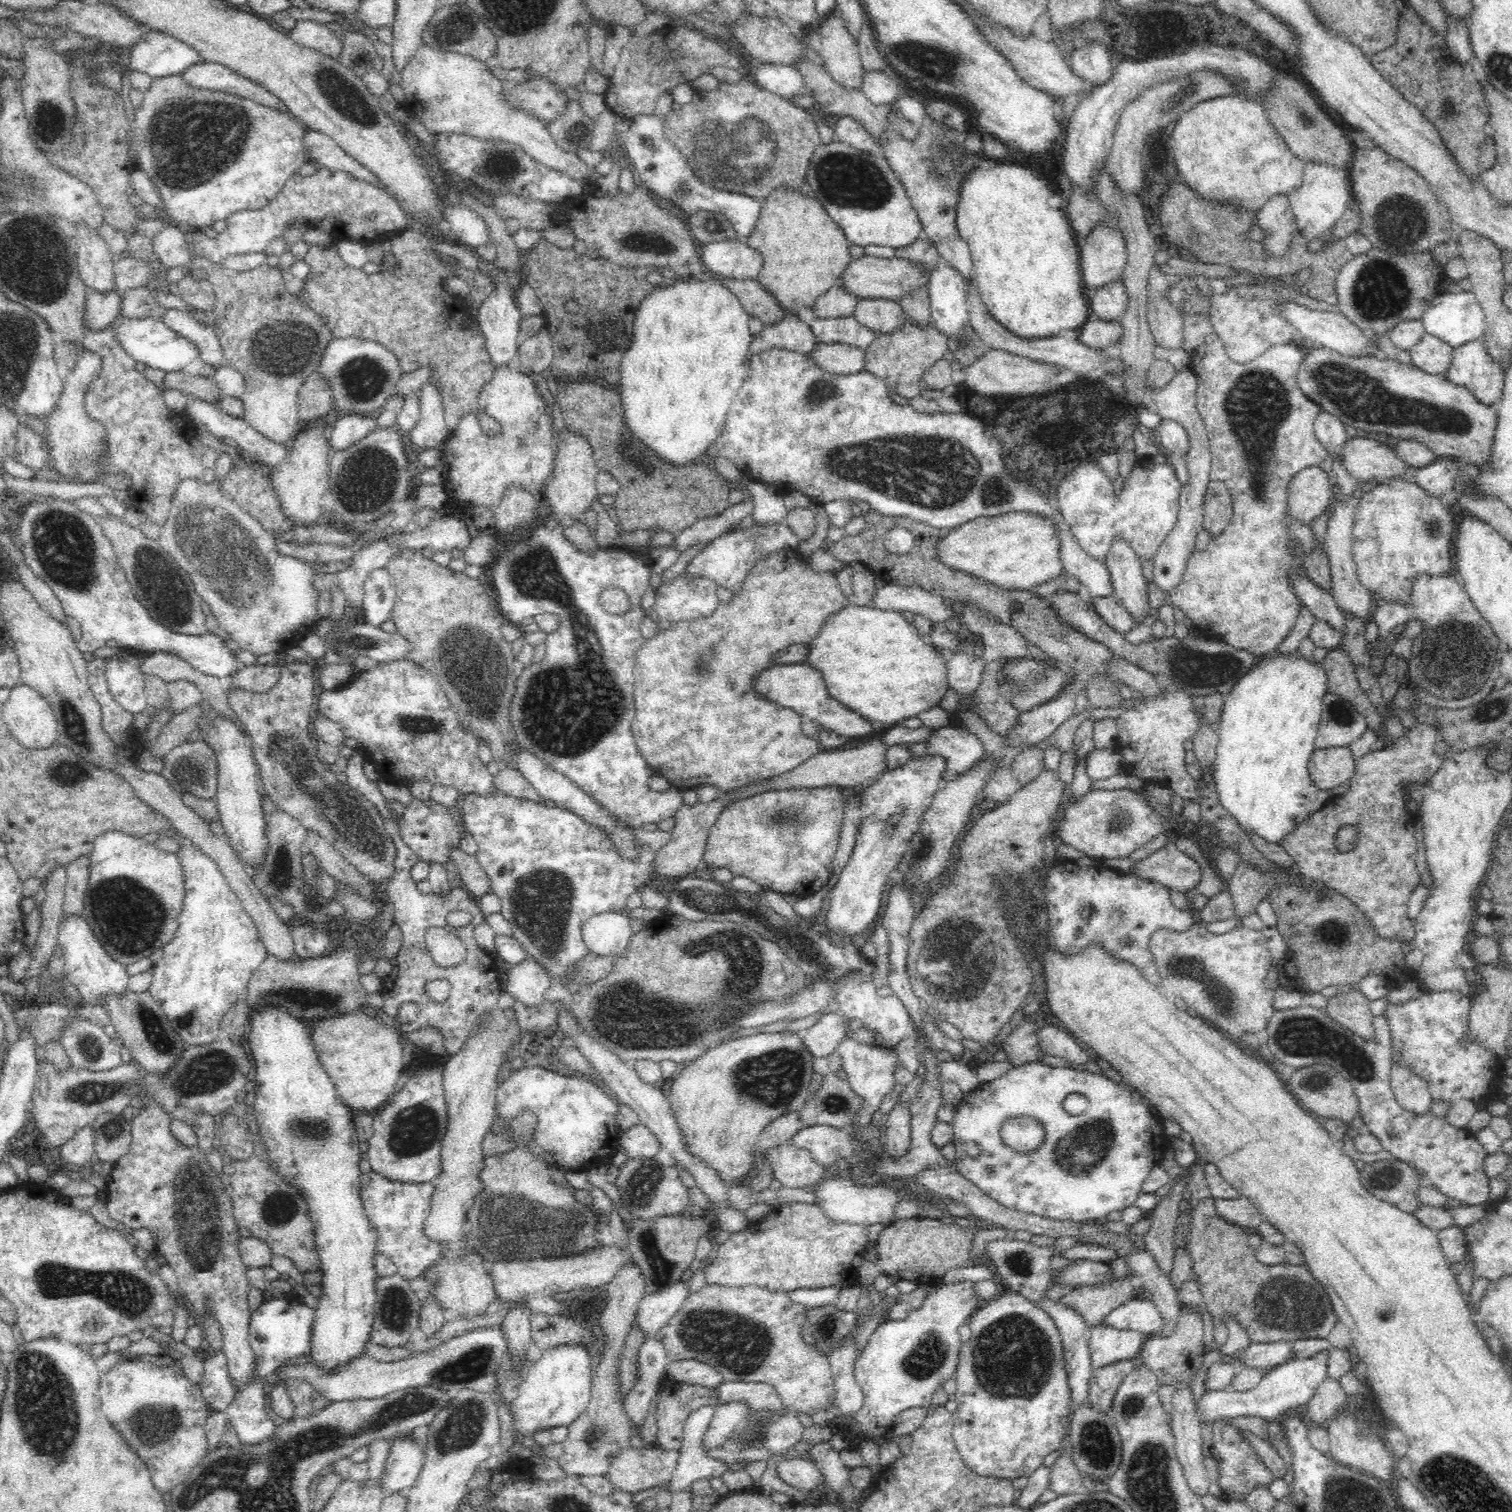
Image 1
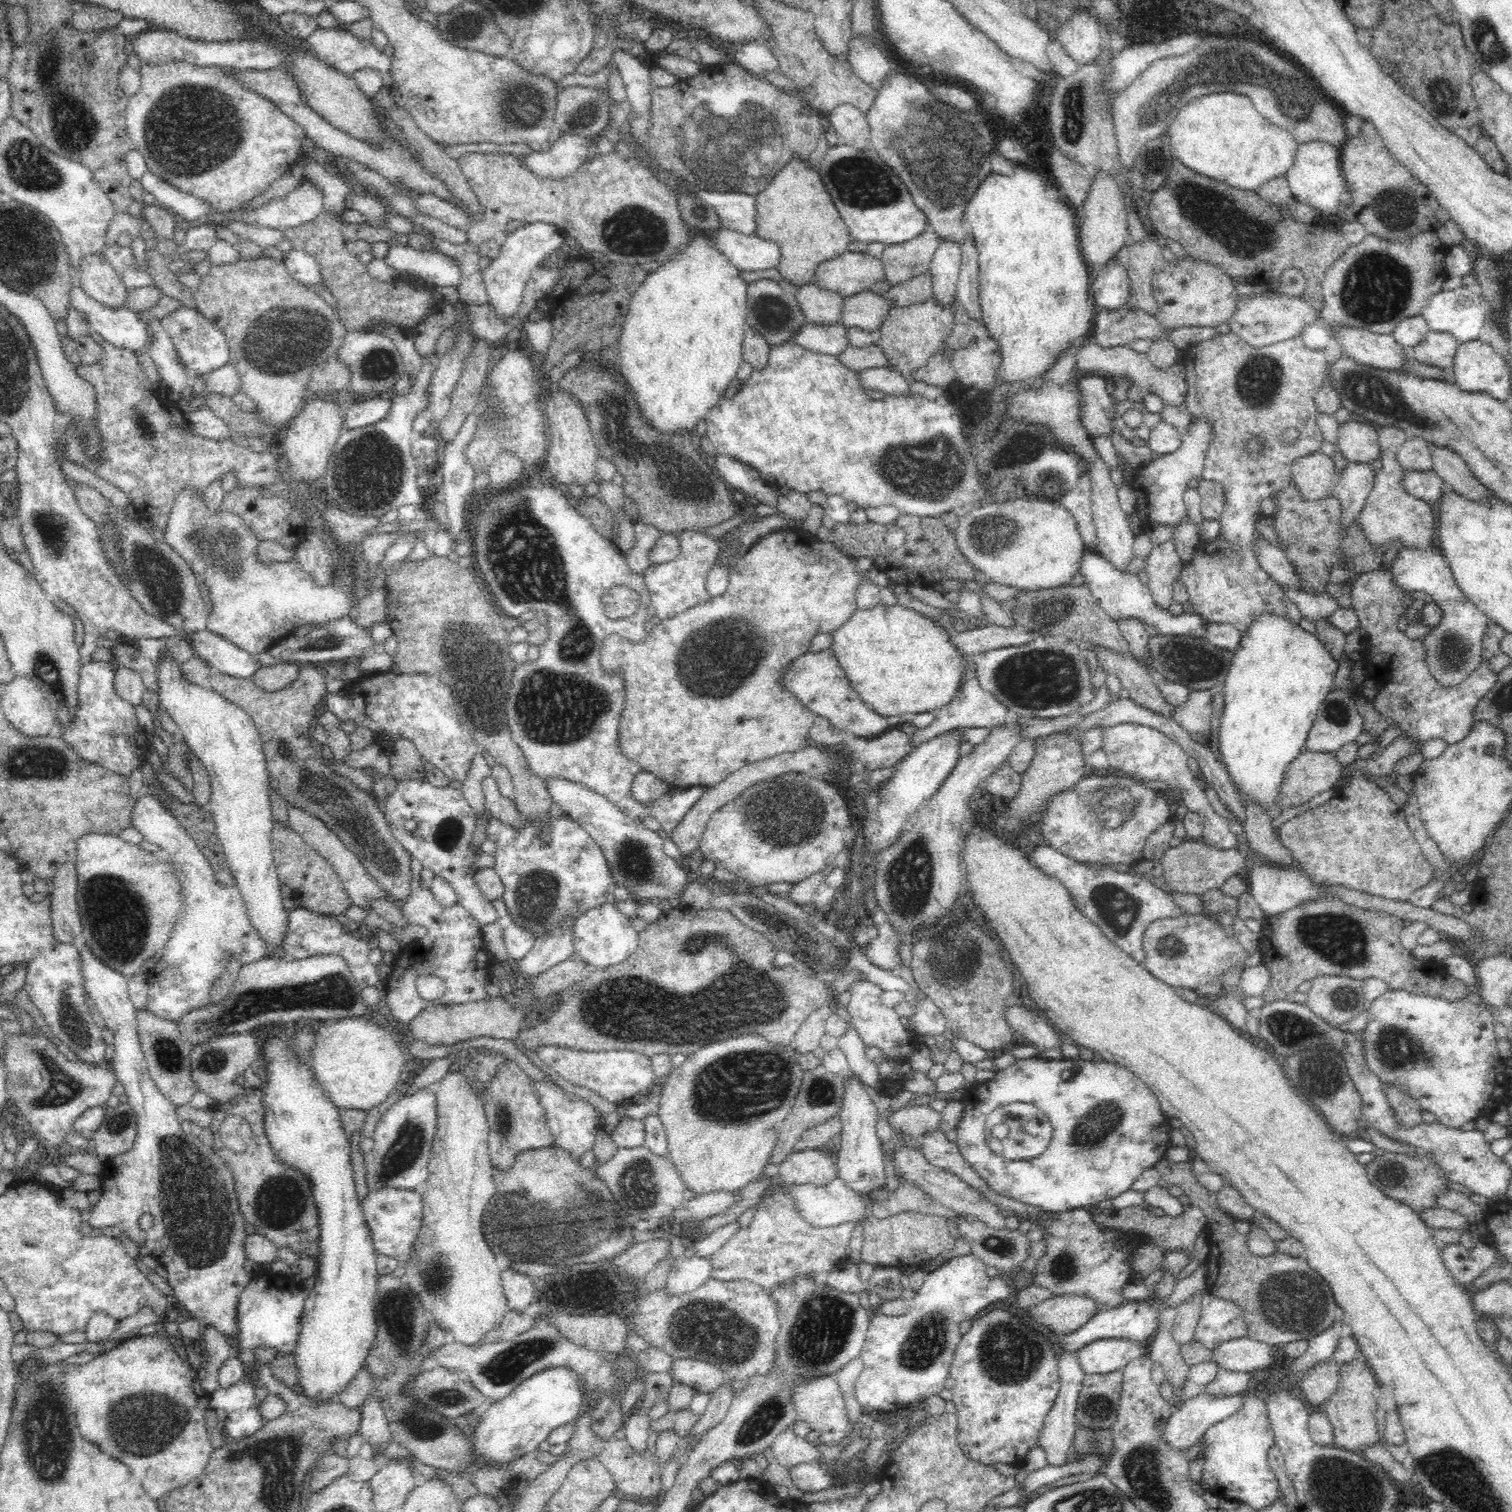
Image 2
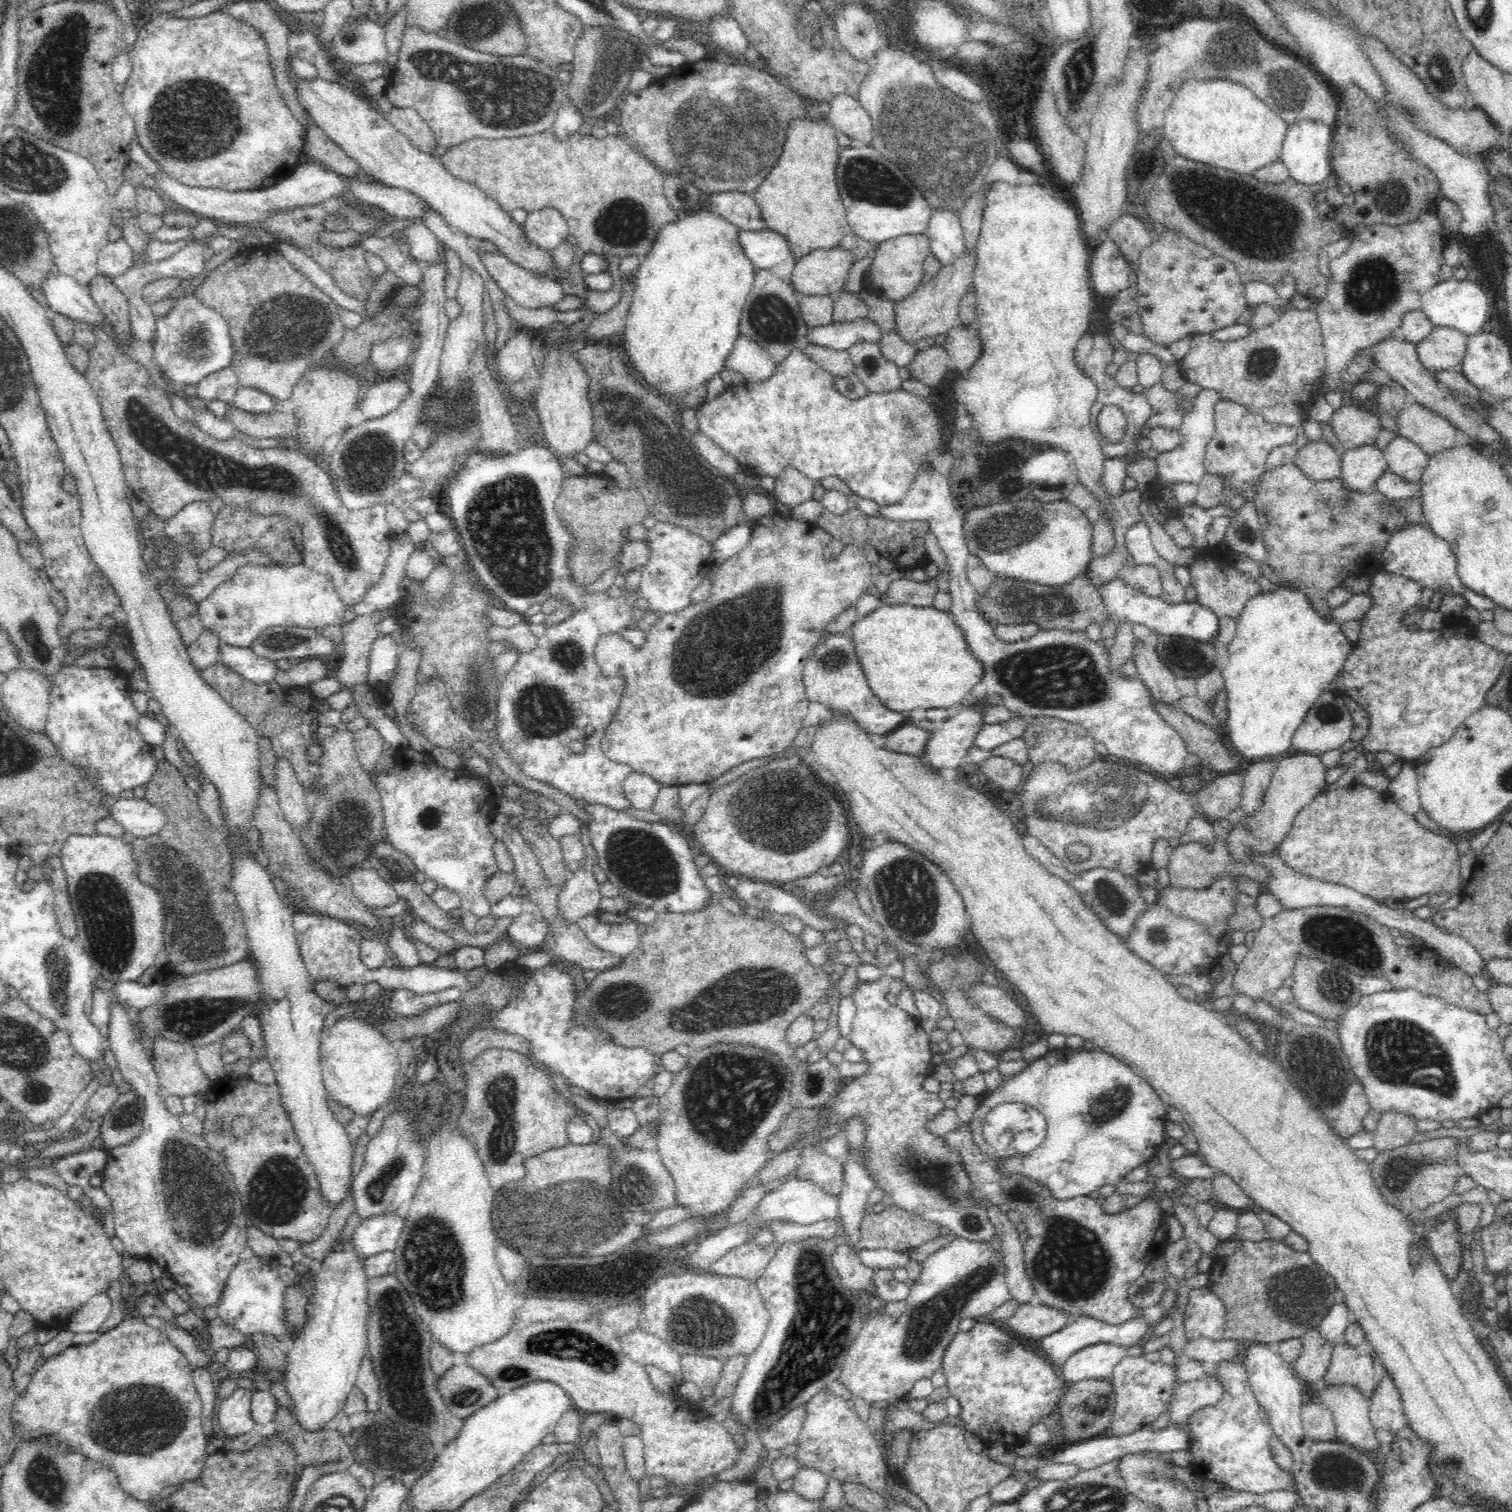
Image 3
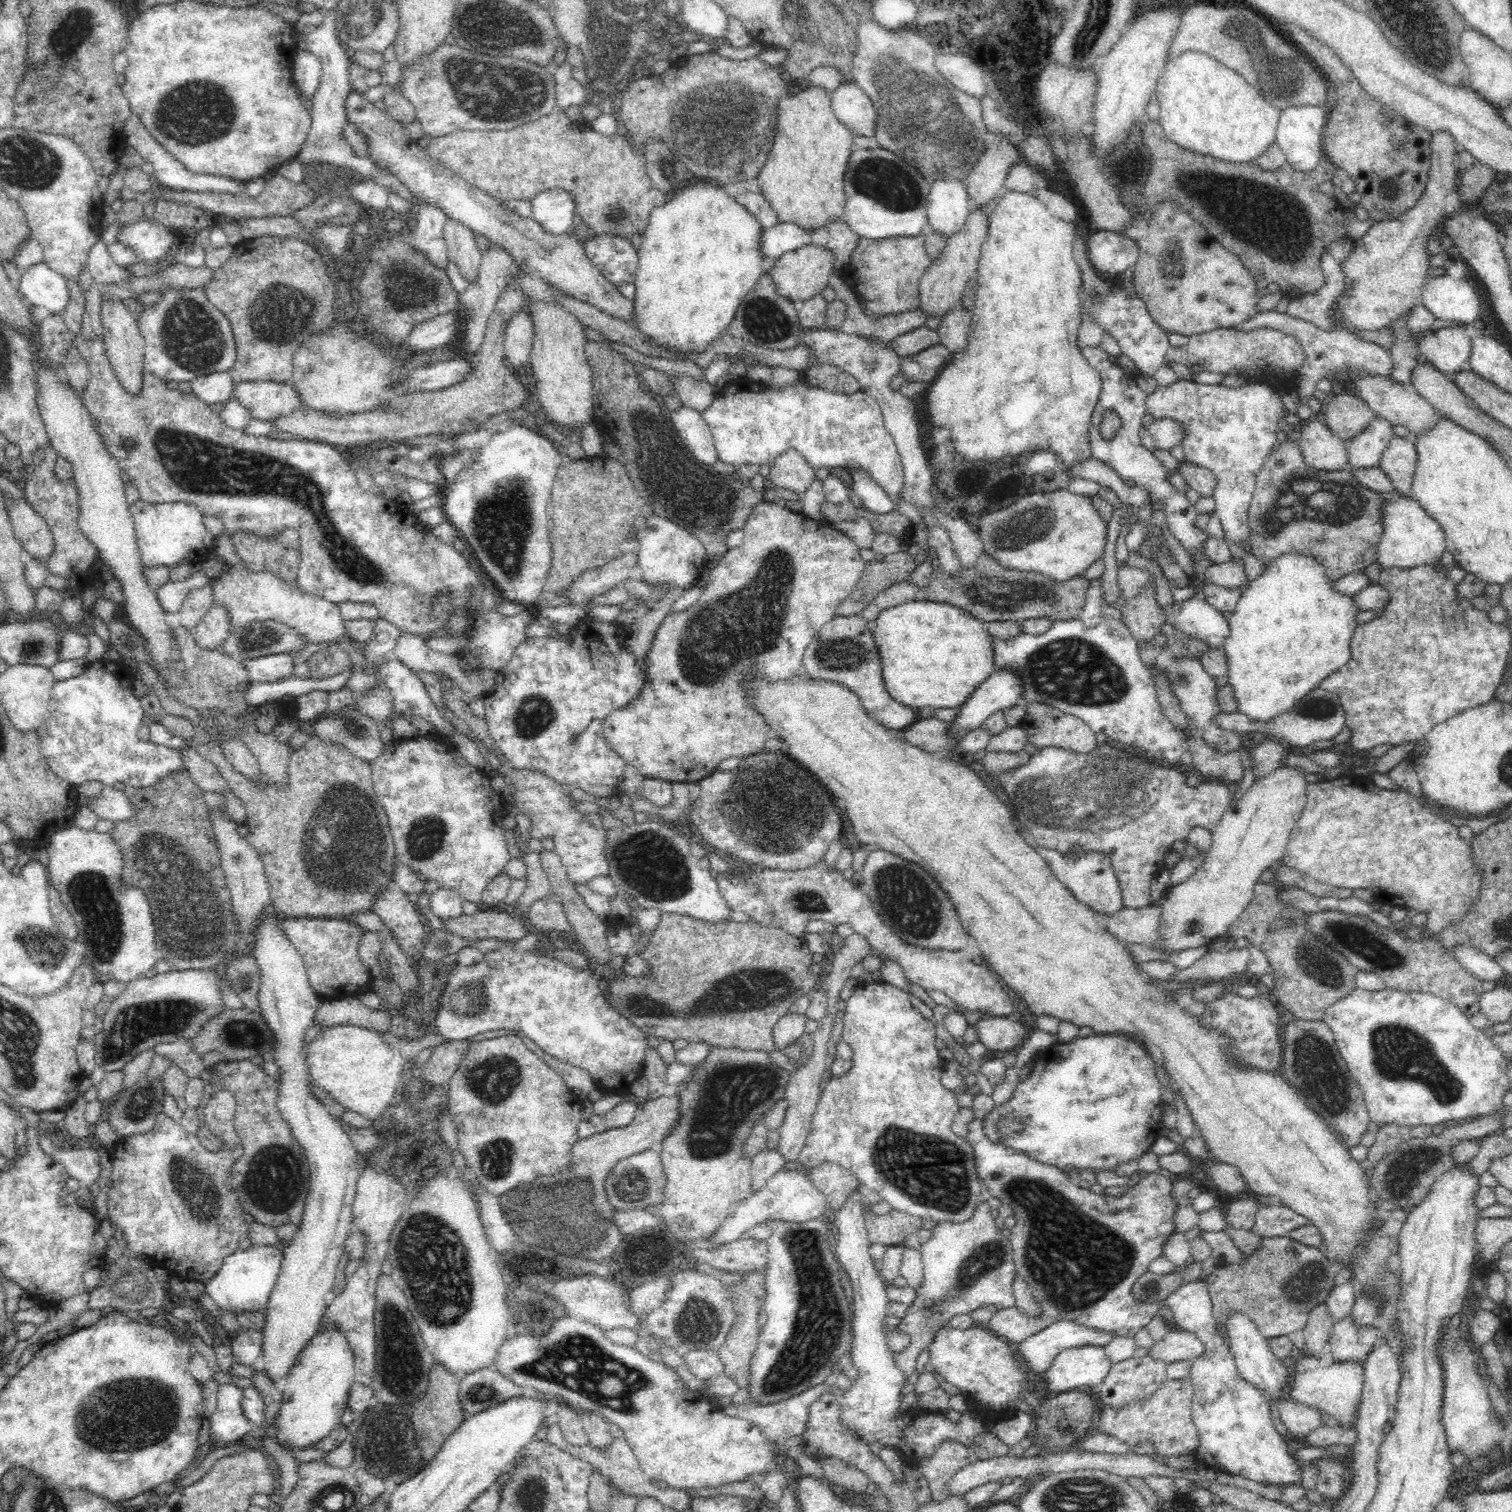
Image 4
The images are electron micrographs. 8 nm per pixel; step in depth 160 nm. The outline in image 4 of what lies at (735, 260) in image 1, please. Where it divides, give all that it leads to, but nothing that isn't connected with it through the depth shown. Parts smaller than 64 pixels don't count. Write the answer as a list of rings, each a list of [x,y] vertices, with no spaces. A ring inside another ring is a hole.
[[[782,222],[769,229],[764,229],[760,236],[760,253],[764,255],[762,269],[768,273],[775,266],[778,258],[812,244],[814,231],[806,231],[793,222]]]

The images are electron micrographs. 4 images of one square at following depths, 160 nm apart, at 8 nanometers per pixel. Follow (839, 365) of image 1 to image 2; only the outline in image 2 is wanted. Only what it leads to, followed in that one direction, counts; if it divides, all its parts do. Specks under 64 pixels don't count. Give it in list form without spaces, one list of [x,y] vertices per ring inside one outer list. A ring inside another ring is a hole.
[[[874,342],[862,348],[854,347],[848,343],[837,357],[845,368],[856,372],[867,370],[868,368],[890,369],[886,355]]]

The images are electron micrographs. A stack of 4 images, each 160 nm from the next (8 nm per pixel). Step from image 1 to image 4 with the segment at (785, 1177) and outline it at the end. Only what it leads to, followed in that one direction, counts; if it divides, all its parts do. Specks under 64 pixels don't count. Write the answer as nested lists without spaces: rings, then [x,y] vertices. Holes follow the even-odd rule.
[[[823,1162],[819,1167],[805,1171],[814,1182],[814,1186],[824,1190],[824,1194],[828,1196],[828,1203],[837,1211],[852,1196],[852,1192],[861,1186],[861,1182],[851,1170],[836,1163]]]

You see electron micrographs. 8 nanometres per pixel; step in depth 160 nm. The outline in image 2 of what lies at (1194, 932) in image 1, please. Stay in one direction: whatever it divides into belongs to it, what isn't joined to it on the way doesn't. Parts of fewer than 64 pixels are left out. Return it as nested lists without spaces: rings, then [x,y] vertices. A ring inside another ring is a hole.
[[[1184,914],[1154,920],[1143,934],[1142,947],[1146,958],[1141,964],[1148,972],[1172,988],[1192,990],[1198,995],[1198,1002],[1212,1010],[1217,1001],[1229,993],[1234,993],[1234,999],[1240,1002],[1247,996],[1236,986],[1242,972],[1250,966],[1246,958],[1251,955],[1234,935],[1226,934],[1224,925],[1214,919]]]

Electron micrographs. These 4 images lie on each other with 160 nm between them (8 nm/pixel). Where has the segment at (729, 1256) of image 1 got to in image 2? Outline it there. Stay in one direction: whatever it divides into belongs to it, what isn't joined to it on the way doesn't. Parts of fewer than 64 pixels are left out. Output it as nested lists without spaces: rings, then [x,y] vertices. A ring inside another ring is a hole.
[[[764,1194],[761,1202],[755,1206],[754,1220],[748,1227],[742,1227],[732,1236],[722,1248],[712,1255],[712,1279],[720,1281],[747,1281],[761,1286],[765,1290],[774,1289],[780,1285],[794,1283],[798,1276],[808,1277],[816,1275],[821,1277],[826,1272],[837,1270],[848,1262],[847,1250],[852,1239],[852,1232],[858,1226],[848,1222],[841,1226],[831,1228],[812,1227],[795,1208],[793,1198],[789,1194]]]

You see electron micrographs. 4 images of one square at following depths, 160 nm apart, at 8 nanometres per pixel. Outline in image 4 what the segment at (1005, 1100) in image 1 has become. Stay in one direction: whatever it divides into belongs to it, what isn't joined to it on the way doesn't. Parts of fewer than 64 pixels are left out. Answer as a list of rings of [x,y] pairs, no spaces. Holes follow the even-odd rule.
[[[1090,1034],[1088,1036],[1079,1035],[1072,1042],[1056,1042],[1044,1049],[1038,1054],[1038,1058],[1032,1064],[1032,1071],[1027,1078],[1018,1082],[1013,1090],[1013,1095],[1006,1103],[996,1105],[993,1110],[983,1118],[982,1130],[988,1138],[996,1138],[999,1140],[1002,1137],[1002,1143],[1008,1148],[1014,1148],[1018,1152],[1023,1152],[1026,1156],[1033,1158],[1036,1162],[1042,1164],[1051,1164],[1059,1168],[1062,1172],[1068,1174],[1074,1168],[1086,1170],[1086,1172],[1096,1172],[1096,1170],[1114,1170],[1116,1166],[1120,1166],[1122,1162],[1140,1158],[1142,1154],[1148,1152],[1150,1146],[1154,1144],[1154,1140],[1161,1134],[1159,1130],[1162,1122],[1162,1111],[1164,1110],[1164,1102],[1160,1097],[1160,1083],[1156,1077],[1155,1064],[1147,1050],[1137,1040],[1129,1038],[1127,1034]],[[1007,1116],[1020,1117],[1024,1119],[1024,1128],[1020,1132],[1014,1132],[1010,1136],[999,1136],[997,1134],[998,1121],[1005,1119]]]

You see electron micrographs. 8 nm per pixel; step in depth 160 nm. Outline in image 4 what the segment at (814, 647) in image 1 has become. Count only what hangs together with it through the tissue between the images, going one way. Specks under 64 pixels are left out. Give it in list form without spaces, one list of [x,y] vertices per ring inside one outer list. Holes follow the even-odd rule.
[[[930,600],[904,602],[881,609],[873,622],[873,639],[878,647],[886,692],[904,706],[958,709],[995,670],[994,637],[987,631],[988,623],[955,606]]]

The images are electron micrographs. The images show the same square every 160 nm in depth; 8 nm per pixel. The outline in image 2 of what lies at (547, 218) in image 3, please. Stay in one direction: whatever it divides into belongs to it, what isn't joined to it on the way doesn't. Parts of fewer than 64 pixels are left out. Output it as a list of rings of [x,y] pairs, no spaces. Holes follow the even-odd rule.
[[[532,222],[507,232],[506,242],[501,246],[498,258],[494,259],[488,268],[482,269],[482,279],[488,292],[487,303],[492,305],[496,317],[510,319],[520,313],[524,290],[531,280],[531,274],[546,256],[561,248],[565,243],[565,237],[555,224],[549,222]]]

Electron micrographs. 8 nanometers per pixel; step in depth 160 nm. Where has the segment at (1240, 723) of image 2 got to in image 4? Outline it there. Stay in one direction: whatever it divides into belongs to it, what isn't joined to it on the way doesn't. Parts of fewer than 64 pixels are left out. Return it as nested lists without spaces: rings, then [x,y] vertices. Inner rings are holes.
[[[1282,554],[1278,558],[1272,558],[1268,564],[1265,565],[1263,573],[1252,581],[1248,581],[1248,586],[1244,588],[1244,592],[1240,594],[1240,600],[1236,604],[1234,612],[1231,612],[1229,622],[1230,634],[1223,644],[1225,655],[1227,658],[1227,675],[1228,682],[1233,688],[1234,698],[1237,702],[1237,712],[1242,713],[1248,717],[1250,721],[1260,721],[1260,723],[1270,723],[1278,716],[1288,713],[1294,709],[1294,706],[1314,688],[1318,688],[1325,678],[1330,674],[1336,672],[1338,668],[1342,668],[1346,662],[1350,660],[1351,648],[1350,641],[1353,637],[1355,628],[1358,622],[1355,619],[1356,613],[1359,611],[1355,607],[1353,596],[1346,596],[1341,592],[1336,592],[1332,588],[1332,580],[1328,580],[1325,571],[1326,566],[1322,566],[1319,558],[1315,556],[1298,556],[1297,554]]]

